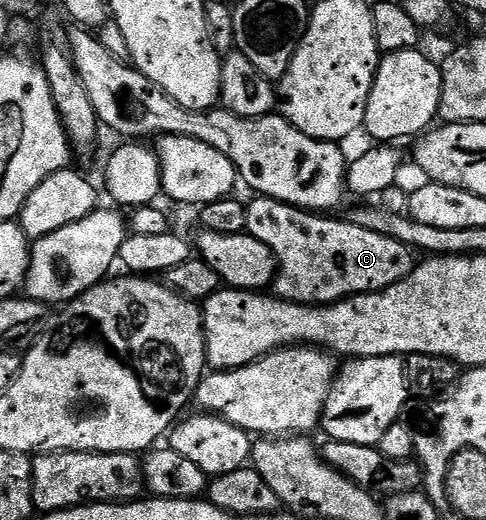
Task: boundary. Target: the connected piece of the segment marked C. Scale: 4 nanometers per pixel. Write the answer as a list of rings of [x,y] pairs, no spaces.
[[[257,195],[256,200],[247,201],[246,207],[246,232],[247,235],[258,238],[258,242],[266,242],[266,246],[270,246],[270,250],[276,259],[276,279],[274,281],[274,292],[279,299],[290,300],[294,304],[311,304],[313,306],[323,306],[325,304],[337,304],[339,300],[349,300],[351,296],[365,296],[367,292],[381,292],[390,286],[394,286],[398,282],[402,282],[402,278],[406,278],[412,273],[414,267],[413,249],[407,244],[398,242],[398,238],[390,238],[386,234],[374,234],[374,230],[362,230],[362,226],[354,226],[350,222],[346,222],[342,218],[336,218],[328,214],[317,214],[302,208],[296,208],[293,204],[283,204],[280,200],[271,200],[269,196]]]

